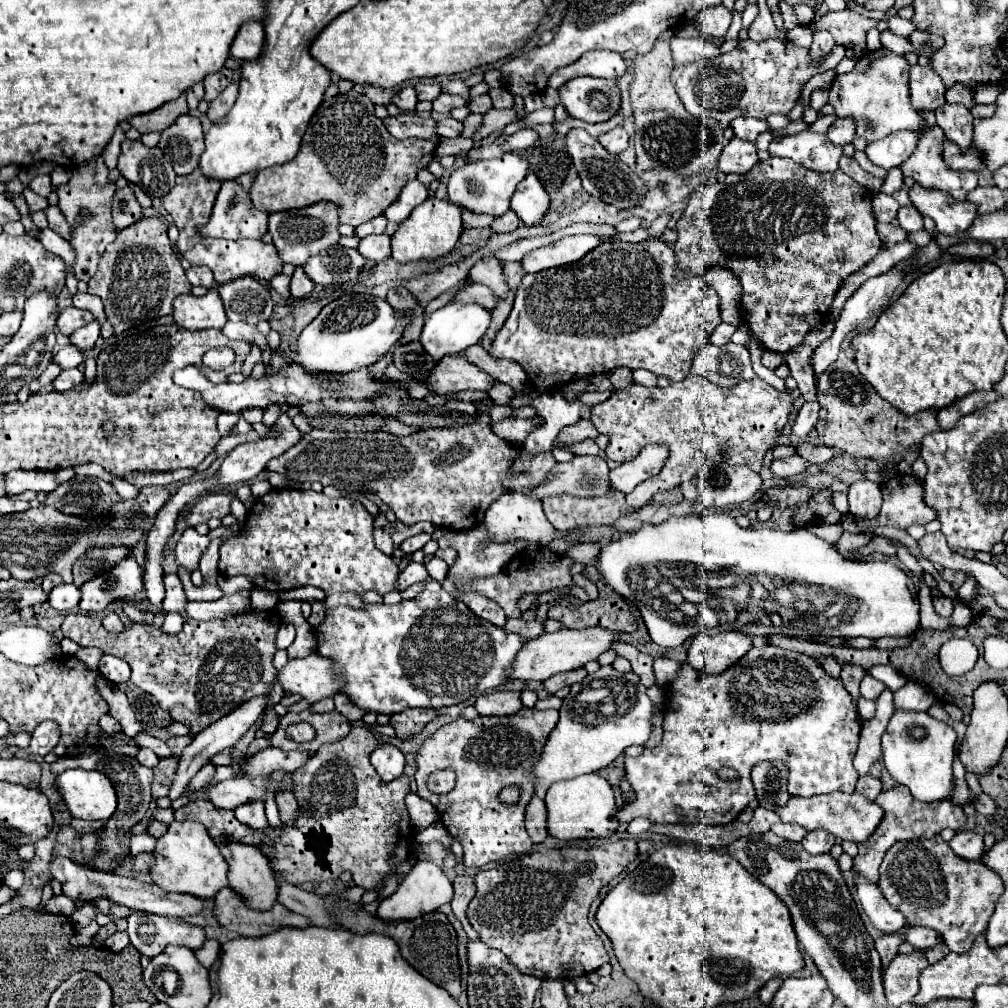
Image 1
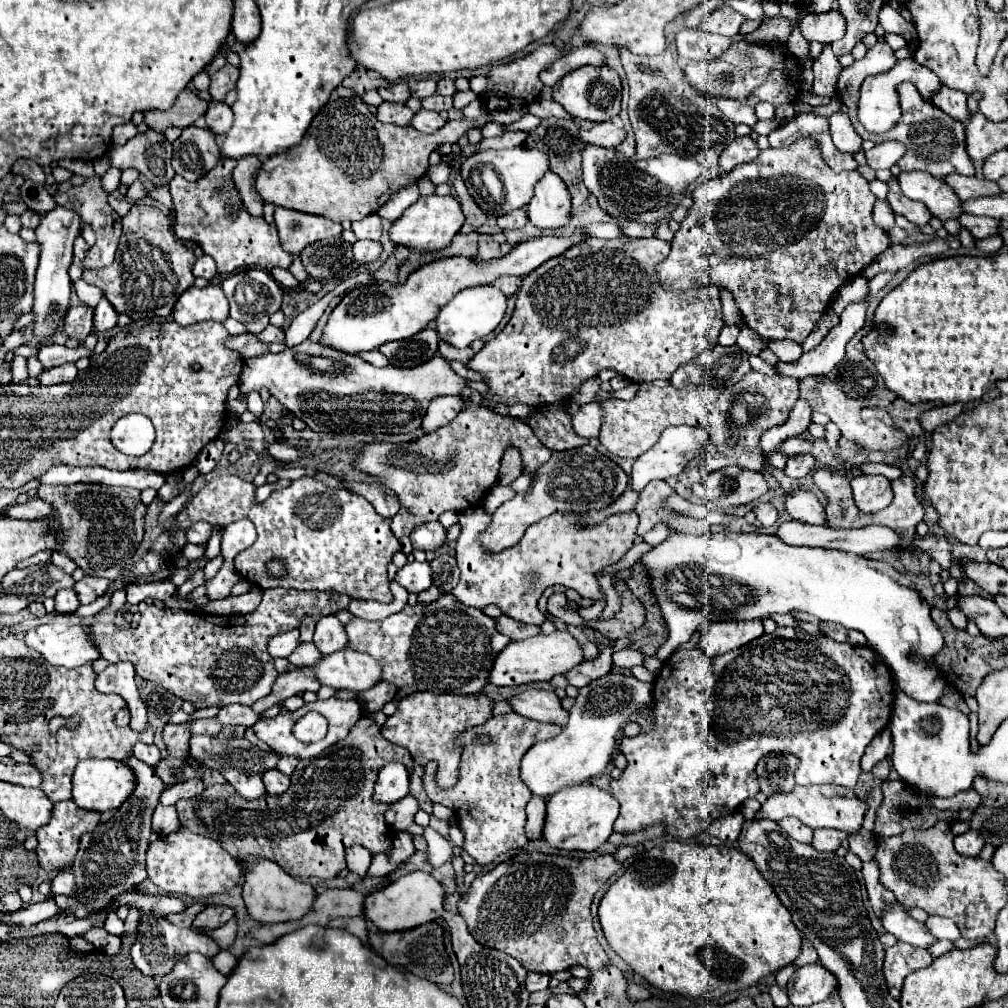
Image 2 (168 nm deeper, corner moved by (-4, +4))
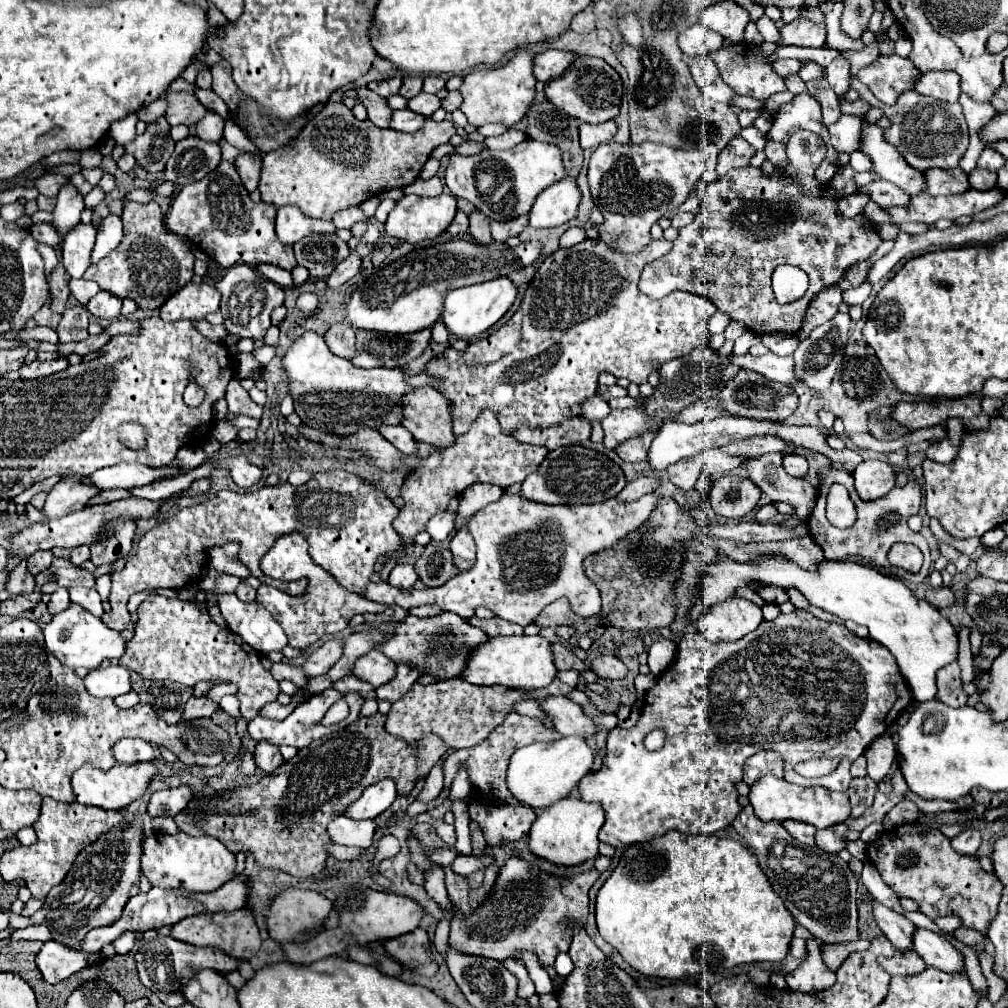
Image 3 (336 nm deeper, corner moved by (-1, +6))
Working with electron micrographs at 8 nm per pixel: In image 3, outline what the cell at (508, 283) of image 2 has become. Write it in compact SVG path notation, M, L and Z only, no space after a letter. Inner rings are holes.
M527 266L527 268L521 268L521 270L511 272L509 278L515 282L515 286L521 286L521 284L525 284L525 282L529 282L533 278L533 272L535 272L535 268L533 266Z

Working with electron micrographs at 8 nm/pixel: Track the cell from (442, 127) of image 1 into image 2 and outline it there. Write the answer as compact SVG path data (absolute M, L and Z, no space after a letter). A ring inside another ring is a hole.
M420 110L420 112L416 112L414 118L412 118L412 126L414 126L416 130L420 130L420 132L434 132L436 128L444 126L444 122L446 122L446 120L444 120L440 114L430 112L430 110Z

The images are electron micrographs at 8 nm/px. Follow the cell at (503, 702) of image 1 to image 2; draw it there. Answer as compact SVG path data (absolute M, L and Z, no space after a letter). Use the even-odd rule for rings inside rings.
M526 690L510 700L514 712L538 722L552 722L566 728L568 712L562 708L560 698L552 690Z

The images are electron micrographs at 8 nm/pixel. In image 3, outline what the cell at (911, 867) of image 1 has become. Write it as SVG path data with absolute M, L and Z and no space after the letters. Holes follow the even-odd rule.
M901 824L893 828L891 832L883 832L877 840L873 840L867 848L869 860L879 870L883 882L899 896L899 898L911 898L919 904L919 910L929 916L931 920L941 916L959 916L961 926L977 930L981 934L987 932L989 922L997 914L997 906L1001 900L1001 880L995 878L995 874L989 874L981 868L979 860L975 856L961 856L951 848L951 842L947 836L943 836L937 828L927 830L923 824Z

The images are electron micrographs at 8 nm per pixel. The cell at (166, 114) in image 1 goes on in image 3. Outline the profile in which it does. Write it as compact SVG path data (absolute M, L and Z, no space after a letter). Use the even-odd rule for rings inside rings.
M167 92L165 100L167 100L165 118L171 126L177 126L177 124L191 126L191 124L197 124L203 118L203 114L207 114L205 106L201 106L201 102L189 92Z

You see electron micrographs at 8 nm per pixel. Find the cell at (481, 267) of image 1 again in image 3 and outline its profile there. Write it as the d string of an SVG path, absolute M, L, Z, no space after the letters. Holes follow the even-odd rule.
M473 212L469 216L469 234L475 238L477 244L483 244L483 246L489 246L493 244L493 238L491 238L491 232L489 232L489 218L481 212Z

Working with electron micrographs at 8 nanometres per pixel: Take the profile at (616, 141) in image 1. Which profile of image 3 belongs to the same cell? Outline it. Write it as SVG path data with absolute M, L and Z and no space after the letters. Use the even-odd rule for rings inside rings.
M615 120L603 122L603 124L579 124L579 134L581 134L581 146L583 148L595 148L603 142L613 140L617 134L617 124Z

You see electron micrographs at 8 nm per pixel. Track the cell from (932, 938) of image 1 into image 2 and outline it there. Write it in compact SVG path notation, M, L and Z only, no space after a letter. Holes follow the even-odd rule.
M930 916L930 918L926 920L926 926L928 926L928 930L930 930L938 940L942 940L942 938L946 938L946 940L958 940L958 938L960 938L958 926L956 926L952 920L948 920L948 918Z

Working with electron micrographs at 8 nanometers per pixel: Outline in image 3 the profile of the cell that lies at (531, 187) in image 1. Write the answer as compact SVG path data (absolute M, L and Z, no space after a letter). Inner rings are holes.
M563 178L553 186L547 186L535 200L529 212L529 224L533 228L561 226L577 216L581 192L571 178Z

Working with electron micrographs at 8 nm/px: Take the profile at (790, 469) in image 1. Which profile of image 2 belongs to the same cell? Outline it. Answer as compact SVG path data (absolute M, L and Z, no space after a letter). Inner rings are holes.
M812 454L790 456L784 472L786 472L790 478L804 478L808 472L812 472L814 464L816 464L816 458L814 458Z

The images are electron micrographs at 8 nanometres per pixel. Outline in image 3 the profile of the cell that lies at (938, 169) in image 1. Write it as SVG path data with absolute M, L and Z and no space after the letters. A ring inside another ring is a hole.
M873 40L869 46L861 50L845 50L843 56L851 66L851 88L859 92L859 100L865 100L871 108L881 108L883 114L889 118L891 128L885 130L883 134L887 142L899 150L899 154L905 158L909 166L925 172L929 168L955 168L959 164L959 160L963 158L969 146L967 122L963 118L959 102L947 104L947 102L939 102L935 98L917 94L915 90L905 90L895 106L885 106L879 100L875 100L875 96L867 90L867 86L861 84L855 76L857 70L870 65L879 56L879 42Z

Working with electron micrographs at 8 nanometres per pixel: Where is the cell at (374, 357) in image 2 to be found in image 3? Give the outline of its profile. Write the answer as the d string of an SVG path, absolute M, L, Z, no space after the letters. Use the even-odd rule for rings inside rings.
M343 322L333 324L327 334L325 340L329 344L329 348L343 358L353 358L357 354L357 338L355 338L355 330L351 326L343 326Z

